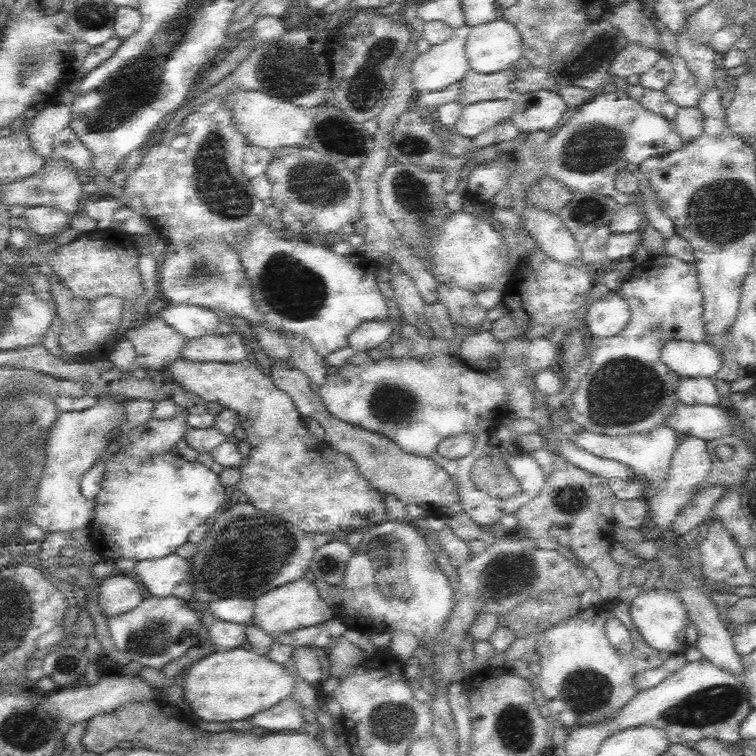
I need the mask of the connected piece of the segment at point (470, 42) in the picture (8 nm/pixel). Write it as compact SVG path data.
M502 18L492 20L490 24L478 24L476 28L470 28L466 36L466 58L470 68L480 74L494 74L494 72L508 70L516 60L522 60L520 34L510 22Z

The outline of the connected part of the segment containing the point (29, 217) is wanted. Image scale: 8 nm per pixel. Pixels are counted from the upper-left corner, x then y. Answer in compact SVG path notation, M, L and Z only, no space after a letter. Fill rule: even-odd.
M38 206L26 208L22 214L22 224L28 228L28 232L36 232L40 236L58 236L70 228L70 218L56 206Z

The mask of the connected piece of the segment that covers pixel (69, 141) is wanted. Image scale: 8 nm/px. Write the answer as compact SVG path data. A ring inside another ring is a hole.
M68 126L54 136L54 156L60 156L66 162L72 162L74 170L86 170L94 166L92 152L86 144L76 136L76 132Z

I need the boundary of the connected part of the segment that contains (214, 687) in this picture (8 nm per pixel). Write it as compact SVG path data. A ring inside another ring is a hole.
M232 648L232 650L226 650L226 652L212 652L210 656L192 664L186 672L182 688L184 688L184 698L188 700L192 710L202 720L206 720L206 722L232 722L232 720L252 718L256 712L268 710L274 704L282 702L286 696L292 696L294 690L296 690L296 682L294 682L292 676L294 674L290 674L286 670L286 666L276 664L274 660L254 652L252 648L246 648L246 650L244 648Z

